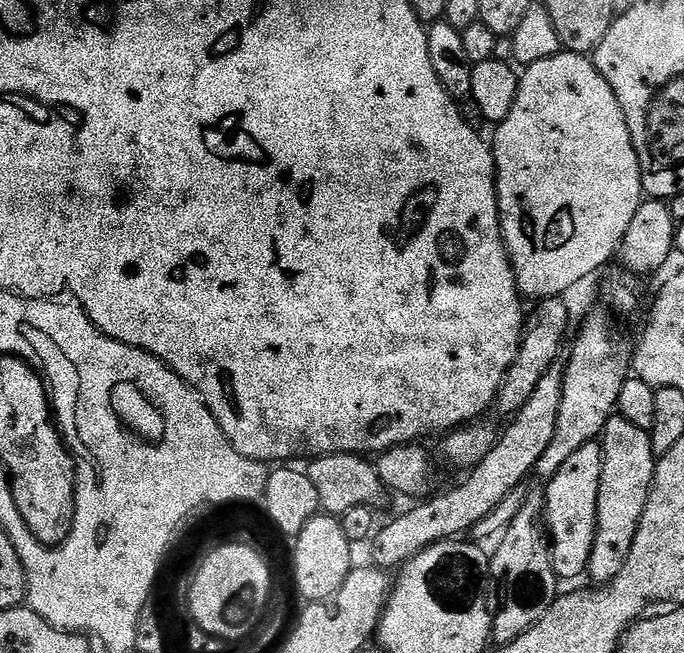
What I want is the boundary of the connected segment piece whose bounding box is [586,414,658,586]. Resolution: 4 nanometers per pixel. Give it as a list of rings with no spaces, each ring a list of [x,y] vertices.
[[[613,414],[606,422],[602,447],[604,457],[598,486],[596,533],[586,573],[587,579],[592,579],[596,586],[607,586],[611,580],[618,578],[622,566],[626,566],[626,558],[630,558],[630,546],[634,546],[634,538],[642,522],[642,510],[646,510],[646,502],[650,498],[658,459],[652,452],[651,435],[619,414]]]

